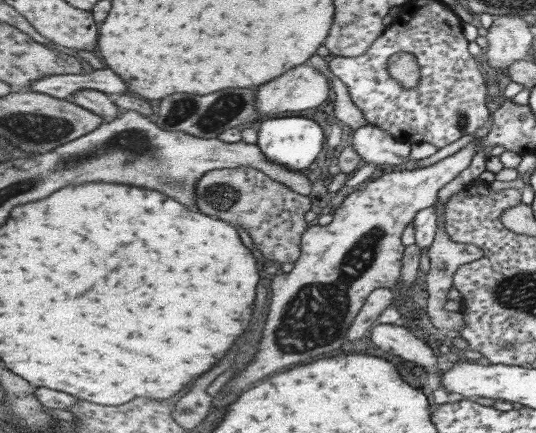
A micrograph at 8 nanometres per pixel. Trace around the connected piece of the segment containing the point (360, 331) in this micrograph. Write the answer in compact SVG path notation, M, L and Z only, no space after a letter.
M376 288L372 290L366 300L364 306L360 309L359 315L356 316L352 326L348 329L346 340L356 342L360 338L364 338L364 332L369 330L370 324L375 323L378 315L389 306L393 306L393 295L396 295L395 290L389 288Z

